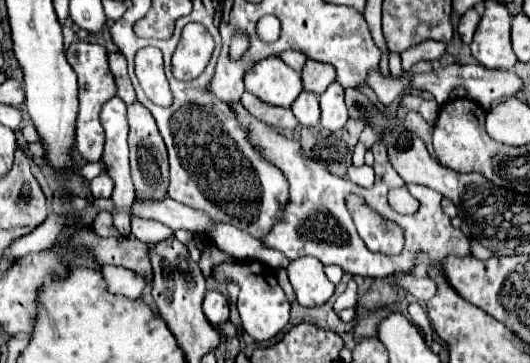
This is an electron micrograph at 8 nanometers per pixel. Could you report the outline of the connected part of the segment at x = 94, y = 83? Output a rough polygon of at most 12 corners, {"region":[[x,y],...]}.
{"region":[[78,40],[66,50],[78,74],[76,146],[98,162],[100,110],[116,96],[108,52]]}

